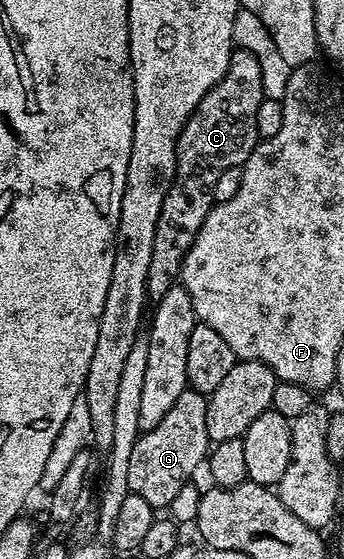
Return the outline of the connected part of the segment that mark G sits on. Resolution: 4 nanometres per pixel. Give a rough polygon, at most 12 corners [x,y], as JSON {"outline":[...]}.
{"outline":[[185,390],[130,450],[128,491],[167,509],[210,451]]}

